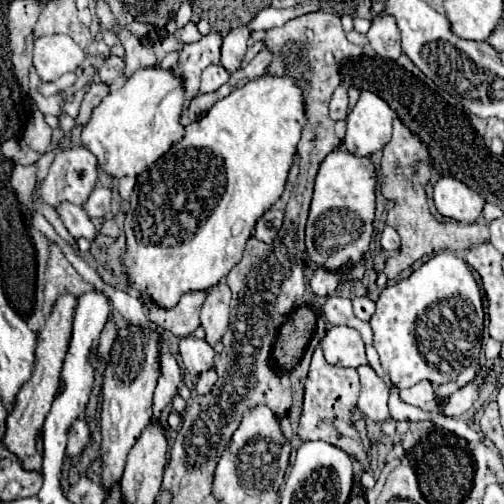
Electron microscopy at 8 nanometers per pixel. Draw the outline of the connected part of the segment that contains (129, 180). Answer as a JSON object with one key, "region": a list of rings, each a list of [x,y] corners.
{"region":[[[124,177],[119,181],[119,194],[123,201],[129,200],[136,182],[135,177]]]}

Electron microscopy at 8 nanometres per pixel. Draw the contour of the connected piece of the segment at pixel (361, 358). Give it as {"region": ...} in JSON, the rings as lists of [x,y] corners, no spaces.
{"region":[[[331,326],[323,338],[323,352],[325,352],[325,360],[329,364],[337,364],[337,366],[349,366],[349,368],[357,368],[359,364],[367,364],[365,358],[365,344],[359,336],[359,332],[355,328],[349,326]]]}

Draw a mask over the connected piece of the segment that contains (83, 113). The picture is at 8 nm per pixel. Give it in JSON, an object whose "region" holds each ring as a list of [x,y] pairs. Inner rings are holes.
{"region":[[[95,80],[95,82],[87,88],[87,92],[85,92],[85,98],[83,98],[81,108],[79,108],[77,124],[81,124],[81,126],[87,124],[87,120],[89,120],[89,116],[91,116],[93,108],[95,108],[107,94],[109,94],[109,86],[103,84],[103,82],[99,82],[99,80]]]}

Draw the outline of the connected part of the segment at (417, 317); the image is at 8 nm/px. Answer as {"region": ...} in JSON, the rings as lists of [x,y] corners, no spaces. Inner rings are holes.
{"region":[[[441,252],[421,264],[409,278],[387,284],[387,288],[377,298],[377,310],[369,324],[373,328],[373,346],[381,358],[381,366],[399,390],[409,388],[421,380],[427,380],[435,386],[453,382],[463,368],[471,366],[479,358],[483,334],[481,292],[465,260],[457,258],[453,252]]]}

